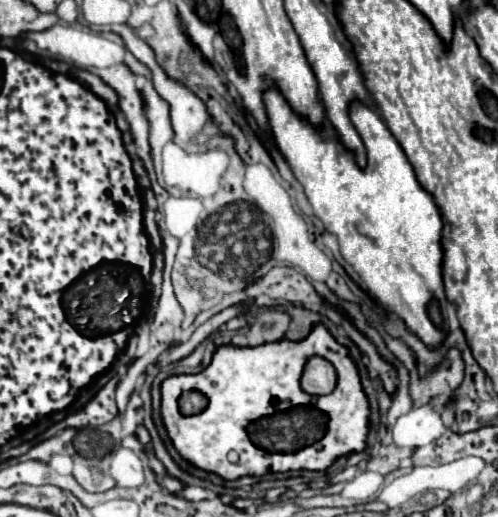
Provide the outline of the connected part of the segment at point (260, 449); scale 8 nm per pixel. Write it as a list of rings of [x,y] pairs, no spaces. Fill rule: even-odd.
[[[323,324],[313,326],[311,334],[301,342],[271,342],[255,348],[237,348],[237,346],[221,346],[213,354],[211,364],[199,372],[189,376],[169,376],[161,384],[161,416],[165,422],[173,446],[177,452],[191,462],[193,466],[213,472],[223,480],[237,480],[241,476],[263,476],[267,472],[289,472],[289,470],[327,470],[337,458],[349,456],[353,452],[361,452],[367,440],[367,422],[369,422],[369,402],[359,382],[359,372],[349,358],[345,346],[341,346]],[[309,356],[323,356],[337,370],[337,388],[327,396],[315,396],[313,402],[305,400],[305,392],[299,386],[303,364]],[[197,390],[207,396],[209,404],[197,416],[181,416],[177,408],[177,400],[181,392]],[[235,452],[239,456],[237,462],[231,462],[229,454]]]

